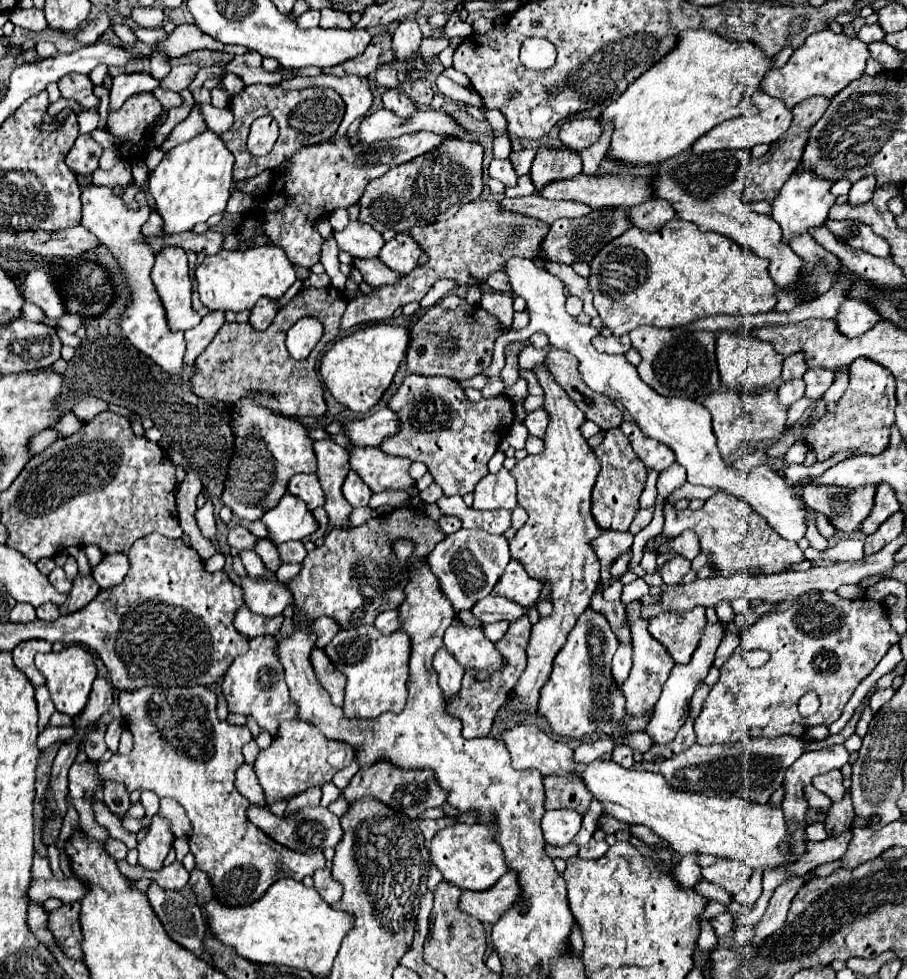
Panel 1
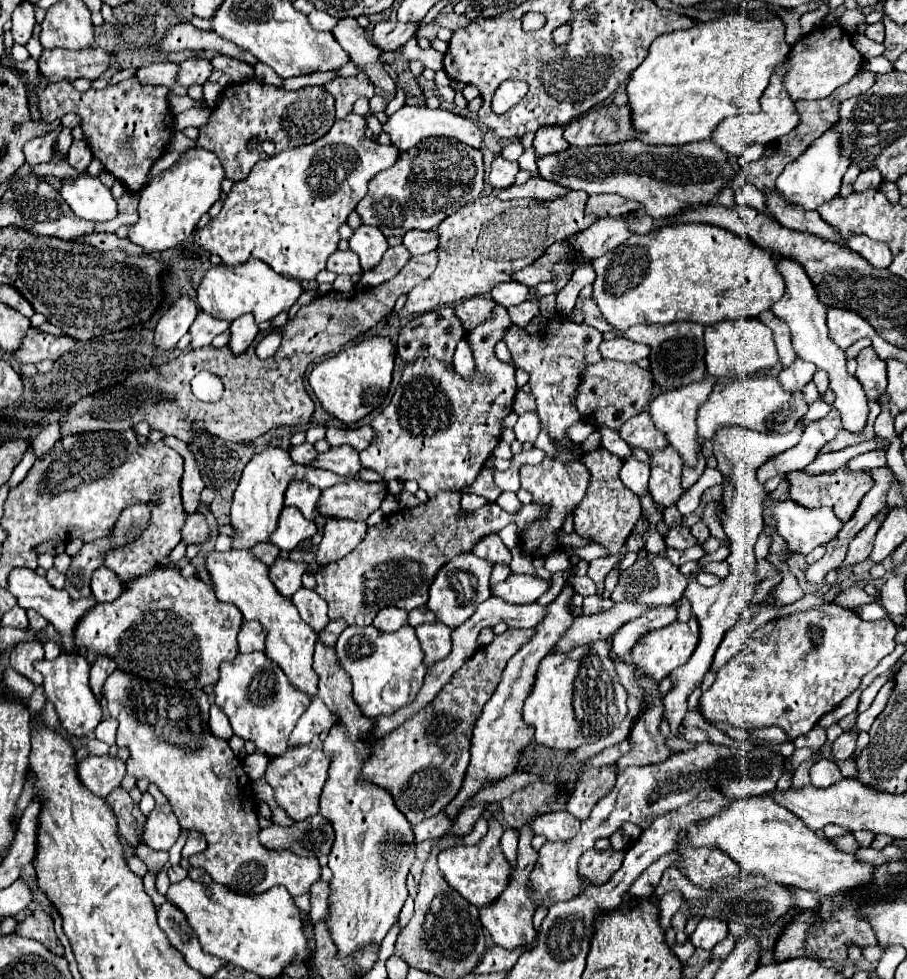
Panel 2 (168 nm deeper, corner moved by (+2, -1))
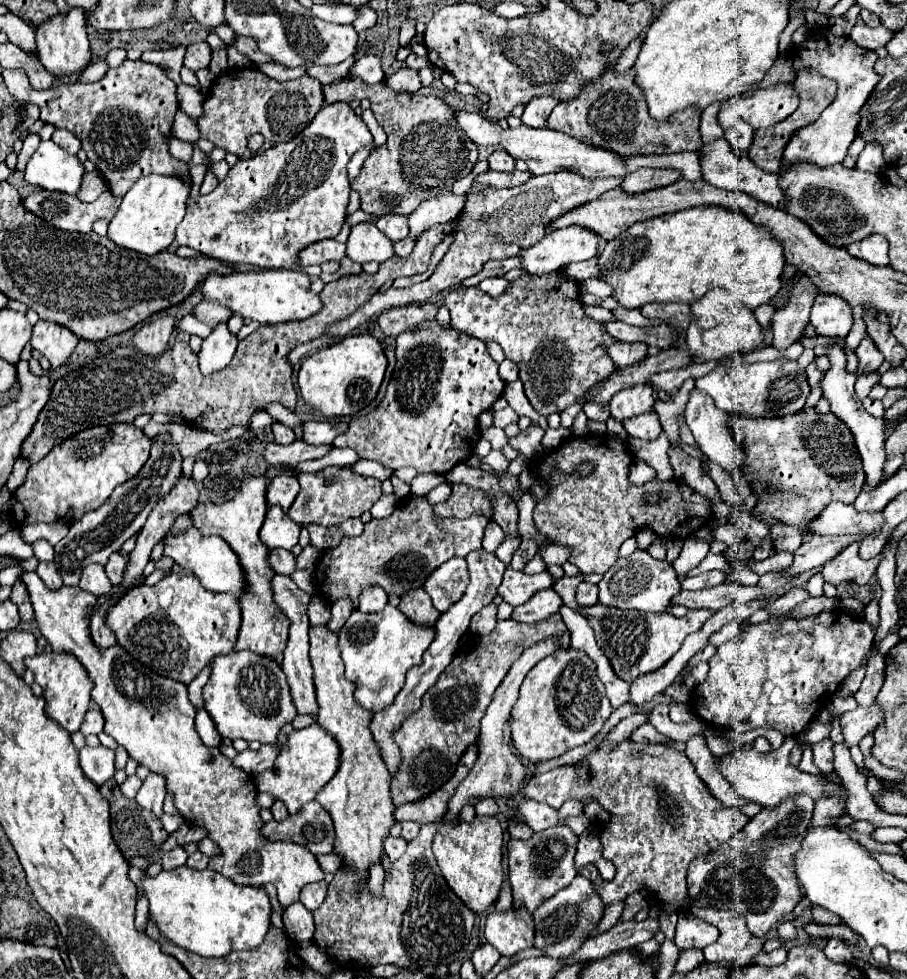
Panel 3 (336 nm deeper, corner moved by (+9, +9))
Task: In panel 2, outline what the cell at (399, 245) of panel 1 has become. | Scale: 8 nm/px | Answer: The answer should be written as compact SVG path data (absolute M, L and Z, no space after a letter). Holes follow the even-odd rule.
M408 230L406 236L402 238L404 248L412 254L412 256L420 256L420 254L428 254L432 250L436 250L438 246L438 234L436 230L432 232L422 232L422 230Z

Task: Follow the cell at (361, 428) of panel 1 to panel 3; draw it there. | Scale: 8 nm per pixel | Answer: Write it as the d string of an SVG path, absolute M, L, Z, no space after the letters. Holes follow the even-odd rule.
M303 422L303 442L307 444L331 444L337 434L347 430L345 422Z

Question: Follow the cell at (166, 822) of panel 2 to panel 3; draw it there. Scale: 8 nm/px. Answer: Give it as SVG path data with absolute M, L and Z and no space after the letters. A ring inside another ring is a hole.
M149 774L135 796L139 806L151 810L155 816L163 814L163 798L165 798L165 778L161 774Z

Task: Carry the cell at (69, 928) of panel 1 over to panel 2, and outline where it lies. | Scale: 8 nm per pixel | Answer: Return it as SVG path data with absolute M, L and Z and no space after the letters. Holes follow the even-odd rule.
M34 910L34 914L30 918L26 918L22 924L18 924L16 932L26 938L34 938L34 940L42 942L50 952L54 952L58 956L64 954L64 948L54 932L54 920L44 910Z

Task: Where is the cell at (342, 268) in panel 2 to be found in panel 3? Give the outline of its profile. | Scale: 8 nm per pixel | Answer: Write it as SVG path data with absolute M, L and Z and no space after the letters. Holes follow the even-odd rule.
M319 240L315 244L309 244L303 248L297 256L299 266L309 266L309 264L323 264L327 260L341 260L345 256L345 244L339 244L337 240Z

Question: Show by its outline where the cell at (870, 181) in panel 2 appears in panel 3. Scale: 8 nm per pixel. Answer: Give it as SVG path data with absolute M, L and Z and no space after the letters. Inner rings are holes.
M877 142L865 144L865 150L859 154L857 168L859 168L861 172L875 172L875 174L879 174L879 172L885 170L885 166L887 166L887 162L885 162L885 158L883 158L883 148L881 148L881 144L877 144Z

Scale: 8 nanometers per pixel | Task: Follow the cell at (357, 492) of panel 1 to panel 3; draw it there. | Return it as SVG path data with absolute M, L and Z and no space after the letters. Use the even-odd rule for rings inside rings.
M327 466L315 474L299 474L297 478L301 490L287 514L299 526L335 526L345 522L347 518L359 518L363 512L371 510L371 506L381 498L381 482L369 476L355 474L351 468Z

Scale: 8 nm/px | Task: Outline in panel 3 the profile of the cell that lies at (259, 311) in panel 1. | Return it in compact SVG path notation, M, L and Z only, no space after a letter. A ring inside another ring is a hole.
M219 324L217 328L213 328L211 336L203 340L201 352L197 354L201 374L207 376L223 370L231 362L235 348L237 348L237 336L229 332L227 324Z

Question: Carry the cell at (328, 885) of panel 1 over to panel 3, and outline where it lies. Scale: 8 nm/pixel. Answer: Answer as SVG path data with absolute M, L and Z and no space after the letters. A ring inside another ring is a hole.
M321 880L321 882L315 882L315 884L307 884L307 888L303 888L301 902L309 912L313 912L323 904L325 896L327 896L327 882Z

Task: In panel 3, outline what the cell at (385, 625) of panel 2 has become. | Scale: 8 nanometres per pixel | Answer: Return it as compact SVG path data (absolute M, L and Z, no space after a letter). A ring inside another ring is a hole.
M379 586L365 588L359 596L359 610L361 612L381 612L387 604L387 594Z

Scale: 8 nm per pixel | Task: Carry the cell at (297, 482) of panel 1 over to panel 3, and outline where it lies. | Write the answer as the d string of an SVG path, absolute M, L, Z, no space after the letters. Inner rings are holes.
M277 474L271 478L271 482L267 484L267 494L265 500L269 506L281 506L283 512L287 512L287 508L293 504L295 496L299 492L299 482L295 476L287 476L287 474Z

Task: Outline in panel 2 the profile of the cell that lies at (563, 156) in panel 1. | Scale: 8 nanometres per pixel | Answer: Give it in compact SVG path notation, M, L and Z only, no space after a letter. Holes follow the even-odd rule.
M544 126L542 130L538 130L534 138L536 158L544 158L548 154L560 154L568 150L568 144L564 142L562 132L564 132L562 126Z

